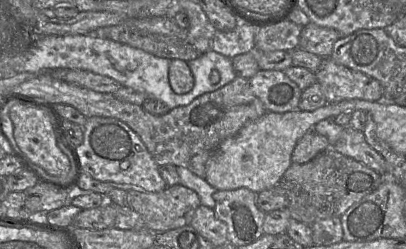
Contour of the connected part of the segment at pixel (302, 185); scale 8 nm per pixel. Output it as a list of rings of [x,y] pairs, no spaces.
[[[329,148],[305,164],[292,163],[278,185],[288,198],[290,217],[311,226],[322,219],[341,217],[353,204],[375,191],[383,182],[383,177],[364,164]]]

